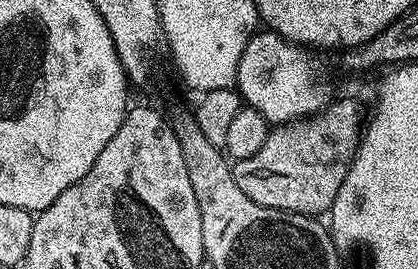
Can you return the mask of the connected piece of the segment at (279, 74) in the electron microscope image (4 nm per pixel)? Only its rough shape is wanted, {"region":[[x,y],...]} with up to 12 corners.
{"region":[[268,29],[250,35],[236,90],[270,125],[324,111],[310,52]]}

